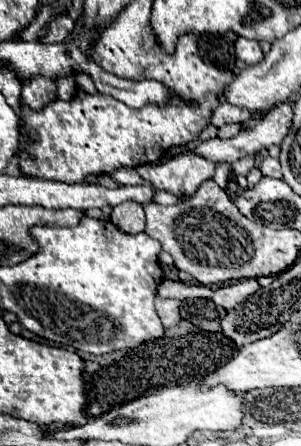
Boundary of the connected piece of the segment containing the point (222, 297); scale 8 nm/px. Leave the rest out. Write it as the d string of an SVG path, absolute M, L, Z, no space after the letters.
M240 280L234 282L230 286L222 286L214 292L214 302L226 310L232 310L234 306L238 306L240 302L244 302L248 296L252 296L256 290L260 290L258 280Z

